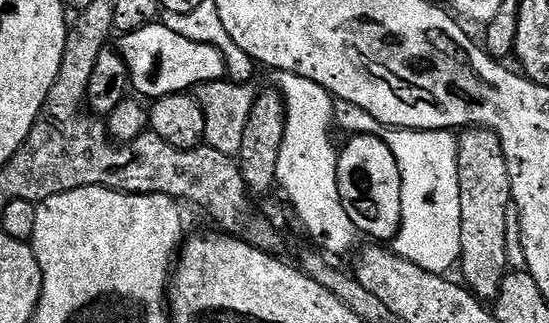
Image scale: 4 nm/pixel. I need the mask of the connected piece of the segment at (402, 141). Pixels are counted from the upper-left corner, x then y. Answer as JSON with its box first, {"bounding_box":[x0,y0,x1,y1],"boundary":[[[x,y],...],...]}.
{"bounding_box":[277,72,461,274],"boundary":[[[288,72],[282,73],[278,77],[277,87],[283,94],[283,99],[287,102],[287,125],[285,126],[285,142],[281,142],[281,158],[277,162],[277,174],[279,175],[277,184],[283,192],[287,195],[289,203],[295,207],[295,212],[299,215],[299,220],[303,223],[303,228],[316,240],[318,247],[322,249],[324,253],[330,254],[332,257],[339,256],[342,252],[347,252],[355,244],[357,239],[357,233],[353,222],[349,218],[349,214],[345,214],[345,206],[341,202],[341,194],[339,193],[339,183],[337,182],[337,166],[339,165],[338,159],[333,158],[333,152],[331,156],[331,113],[335,118],[336,124],[346,133],[346,135],[373,135],[382,136],[383,141],[389,146],[389,150],[393,152],[395,160],[397,160],[398,170],[401,172],[401,210],[403,211],[403,223],[399,227],[400,232],[395,235],[393,241],[393,250],[401,258],[405,258],[409,262],[413,262],[417,266],[421,266],[425,270],[430,272],[437,272],[440,274],[450,273],[450,268],[453,269],[459,262],[459,251],[461,250],[461,190],[459,189],[459,175],[457,174],[457,146],[459,145],[458,139],[450,131],[445,132],[433,132],[433,131],[417,131],[415,129],[385,129],[385,126],[379,122],[371,114],[362,110],[361,107],[353,105],[351,102],[346,102],[344,99],[333,99],[331,93],[326,92],[321,86],[317,86],[317,82],[309,82],[309,78],[301,78],[300,76],[294,76]]]}

